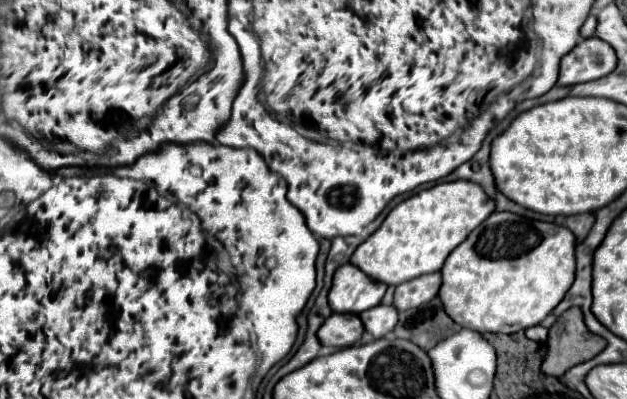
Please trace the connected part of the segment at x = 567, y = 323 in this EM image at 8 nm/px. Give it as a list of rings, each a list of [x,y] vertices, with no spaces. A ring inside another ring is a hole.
[[[575,306],[563,312],[549,328],[547,346],[549,350],[547,358],[543,360],[543,372],[561,378],[571,366],[597,356],[607,346],[607,342],[601,336],[589,332],[583,322],[581,308]]]

